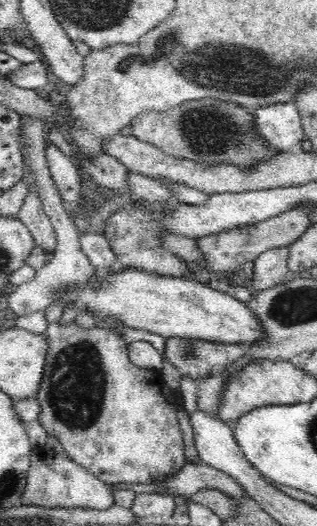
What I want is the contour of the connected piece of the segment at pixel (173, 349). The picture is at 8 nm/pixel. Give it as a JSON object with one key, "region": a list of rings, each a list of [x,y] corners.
{"region":[[[172,336],[167,338],[165,342],[166,362],[171,363],[178,371],[181,378],[190,376],[195,382],[203,379],[206,375],[216,375],[224,372],[226,368],[230,368],[230,364],[234,364],[244,353],[246,349],[242,343],[218,343],[210,340],[200,340],[196,338],[178,338]]]}

